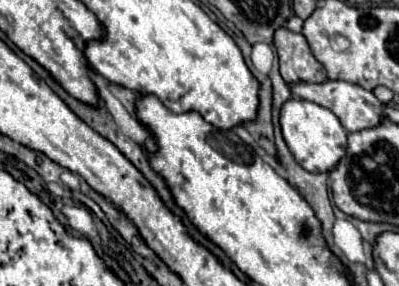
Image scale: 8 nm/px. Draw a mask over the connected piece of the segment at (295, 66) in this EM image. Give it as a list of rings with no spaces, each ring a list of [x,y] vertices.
[[[279,27],[273,37],[277,55],[279,55],[279,71],[287,83],[307,81],[307,83],[323,83],[327,81],[325,67],[311,53],[305,37],[301,33],[293,33],[287,27]]]

